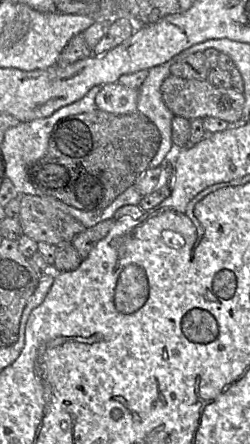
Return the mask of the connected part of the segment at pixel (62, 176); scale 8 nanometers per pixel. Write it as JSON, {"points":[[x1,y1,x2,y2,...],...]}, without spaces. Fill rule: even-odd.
{"points":[[96,109,69,116,55,126,46,154,28,169,28,177,40,196,53,196,83,211,100,211,142,177,161,144,157,126,139,111,116,115]]}

